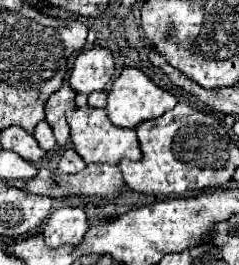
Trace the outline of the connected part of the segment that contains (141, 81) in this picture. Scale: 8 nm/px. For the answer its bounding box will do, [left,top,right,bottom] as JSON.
[107,67,177,129]

